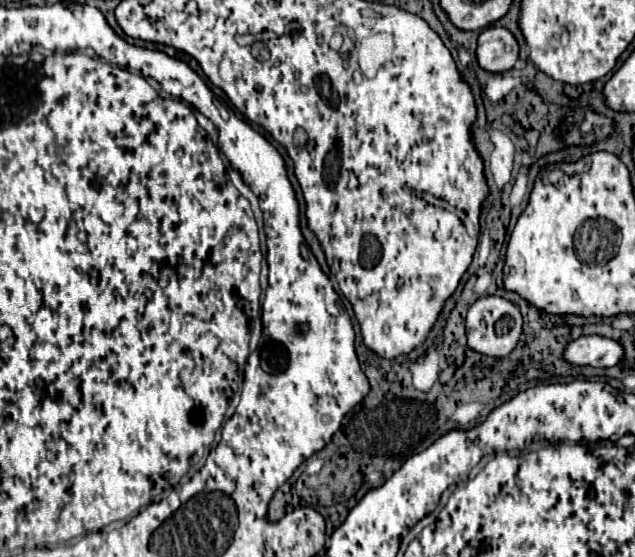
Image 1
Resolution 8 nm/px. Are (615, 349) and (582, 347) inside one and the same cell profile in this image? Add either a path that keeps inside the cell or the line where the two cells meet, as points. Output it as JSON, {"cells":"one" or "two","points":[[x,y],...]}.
{"cells":"one","points":[[599,346]]}

